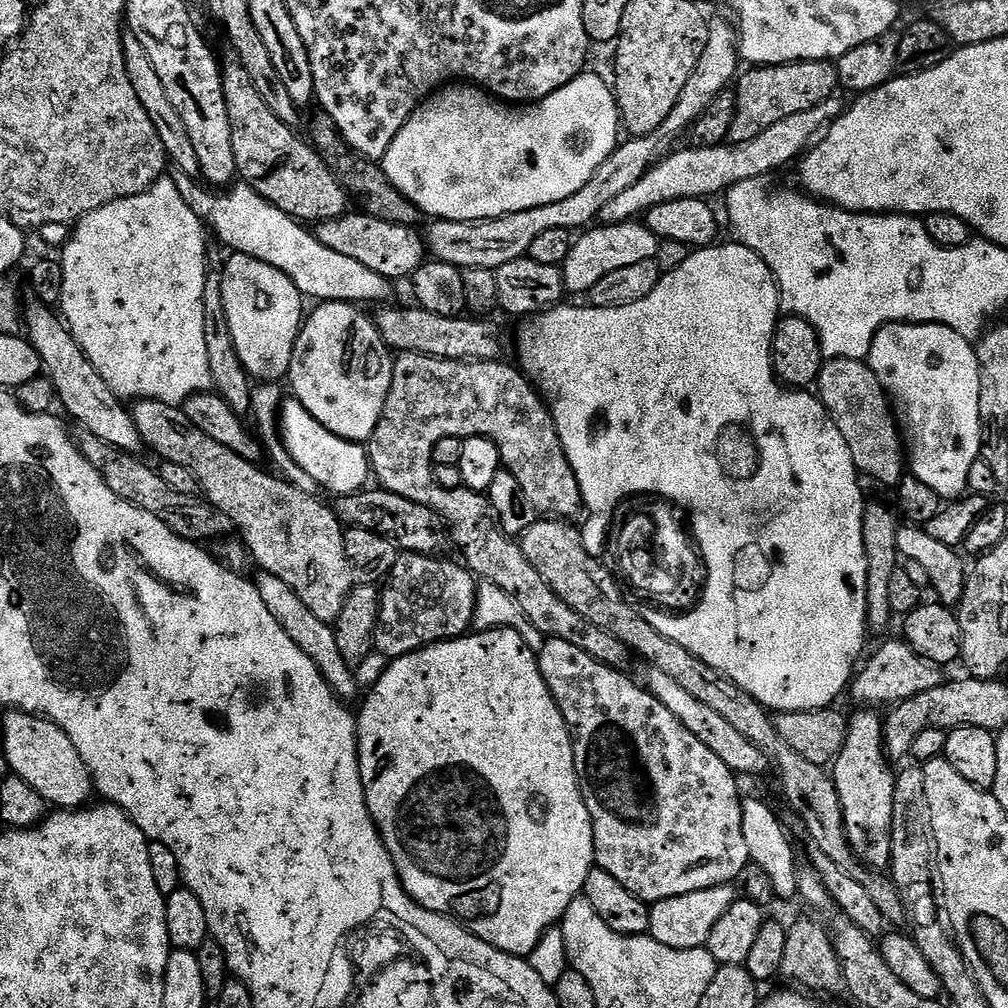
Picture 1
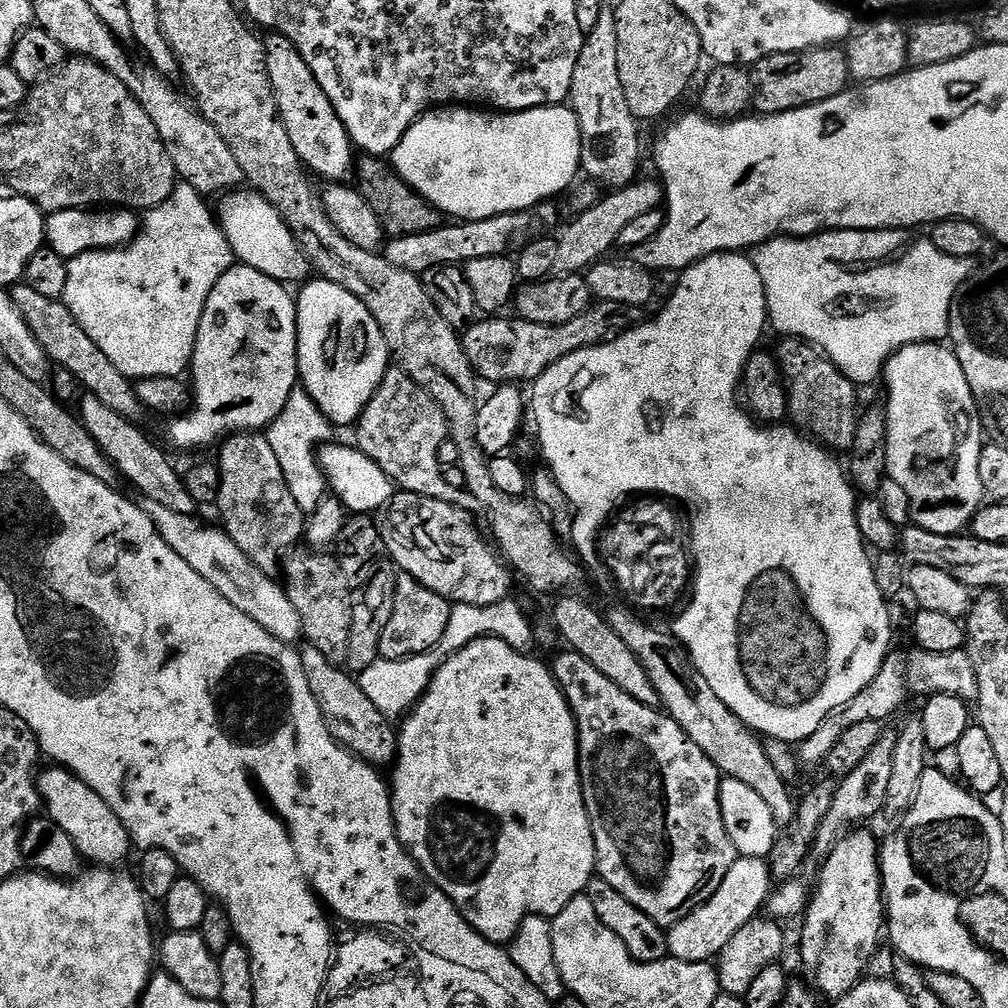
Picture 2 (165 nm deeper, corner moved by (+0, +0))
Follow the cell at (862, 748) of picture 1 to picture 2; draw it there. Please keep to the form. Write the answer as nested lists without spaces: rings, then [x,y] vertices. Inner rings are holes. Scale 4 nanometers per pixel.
[[[860,826],[845,832],[833,846],[832,853],[823,860],[821,868],[824,869],[820,872],[820,881],[816,888],[814,884],[814,891],[802,920],[804,929],[800,932],[800,960],[804,963],[805,974],[808,975],[806,980],[829,1002],[841,1000],[855,984],[860,983],[865,975],[864,967],[875,954],[880,936],[882,940],[882,933],[886,928],[886,901],[880,879],[880,844],[866,829],[867,827]]]

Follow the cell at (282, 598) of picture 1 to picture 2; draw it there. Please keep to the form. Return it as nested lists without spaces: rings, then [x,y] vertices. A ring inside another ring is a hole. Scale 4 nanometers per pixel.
[[[301,647],[299,654],[302,670],[306,670],[306,682],[310,682],[310,690],[314,690],[314,698],[334,739],[357,760],[365,760],[373,766],[391,765],[396,758],[398,732],[384,717],[382,710],[378,710],[378,706],[366,698],[362,686],[341,665],[326,662],[317,648]]]

